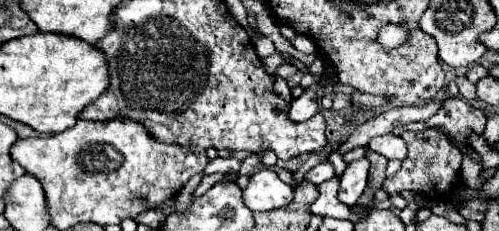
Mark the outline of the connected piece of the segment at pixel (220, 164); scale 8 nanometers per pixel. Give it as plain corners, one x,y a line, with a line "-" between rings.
216,157
212,159
208,165
206,165
206,175
212,175
212,173
220,173
220,175
226,175
226,173
236,173
240,169
240,161
234,159
234,157
228,157
228,159
222,159
222,157

